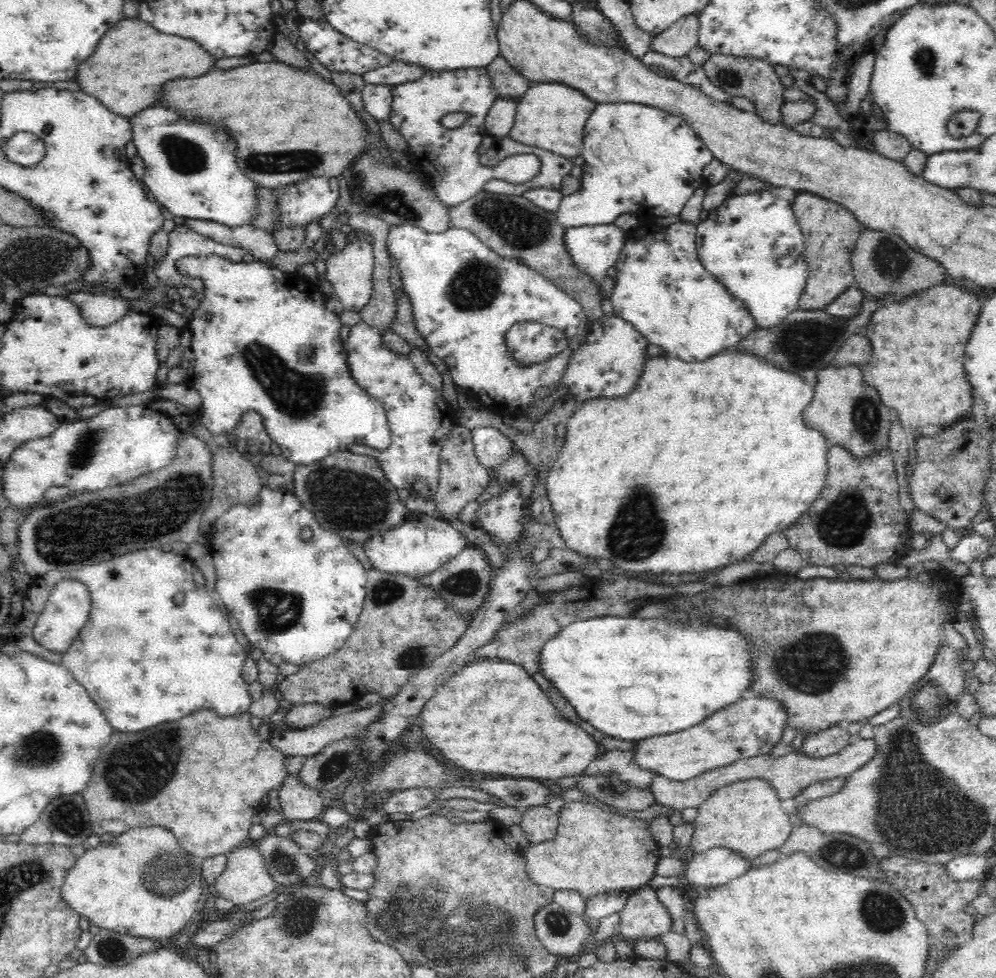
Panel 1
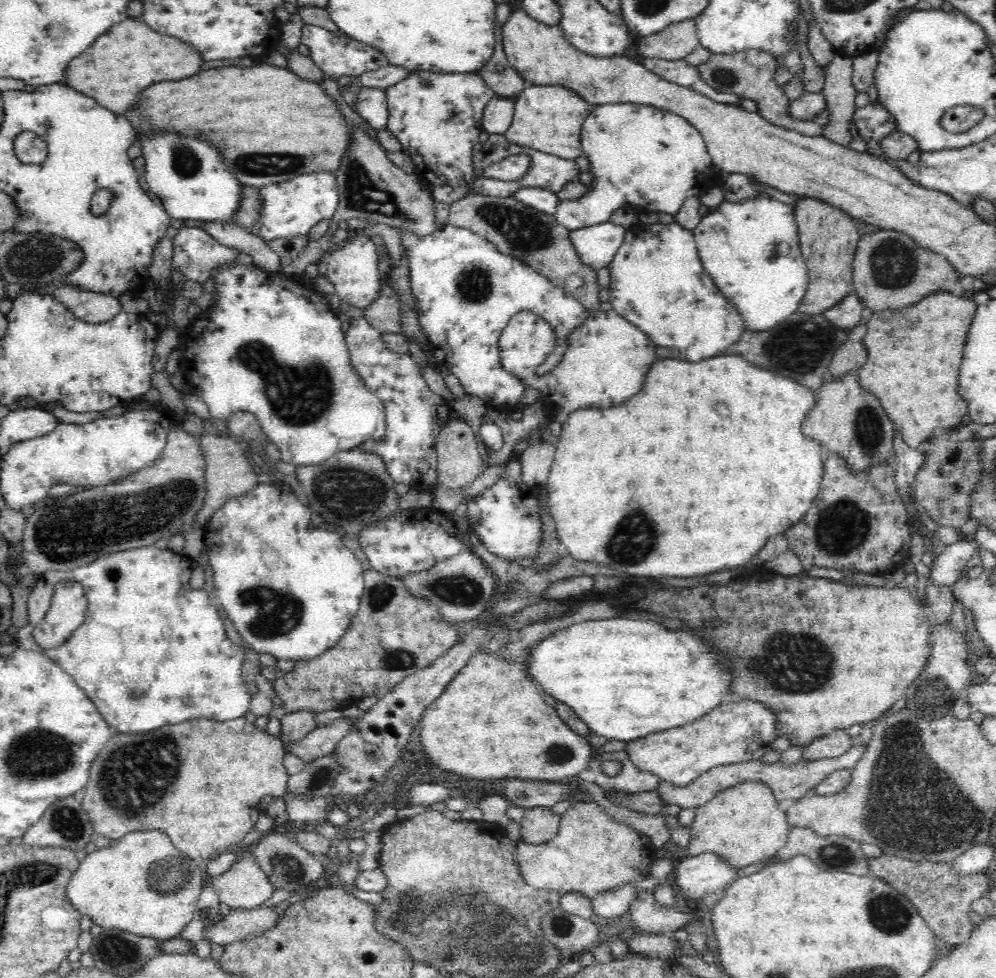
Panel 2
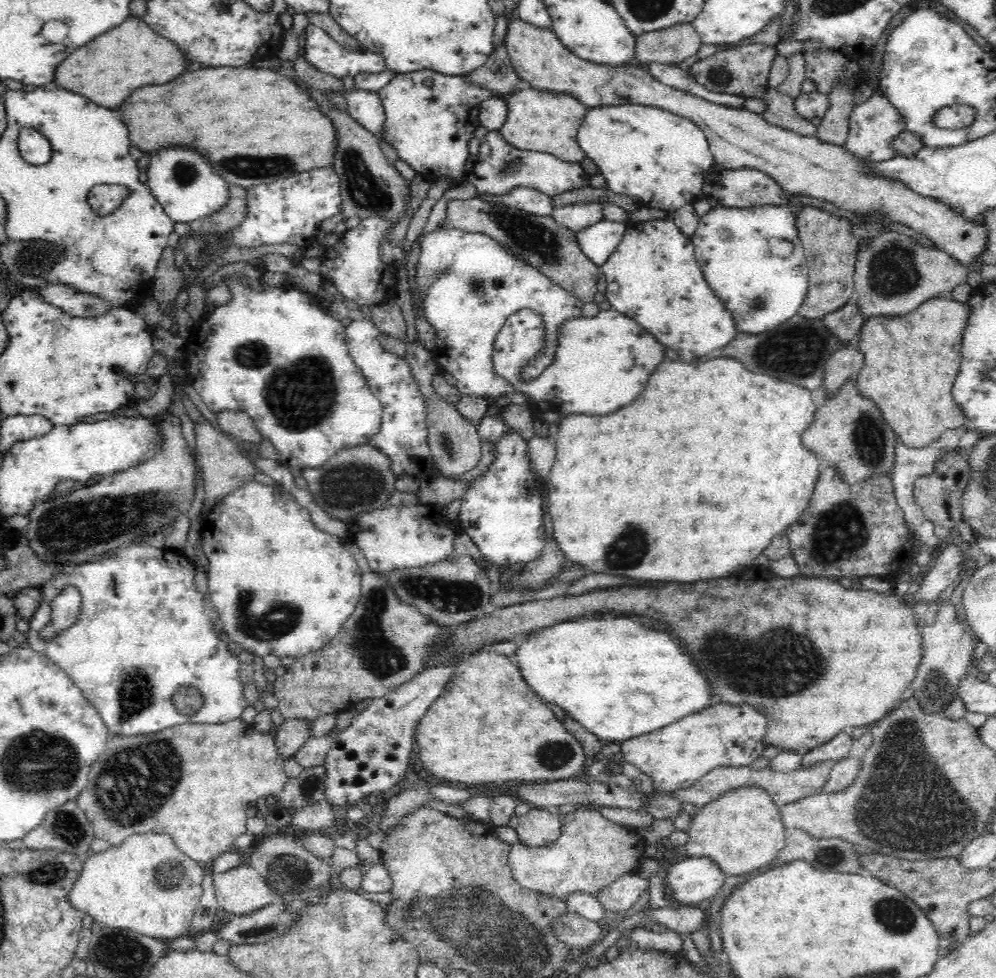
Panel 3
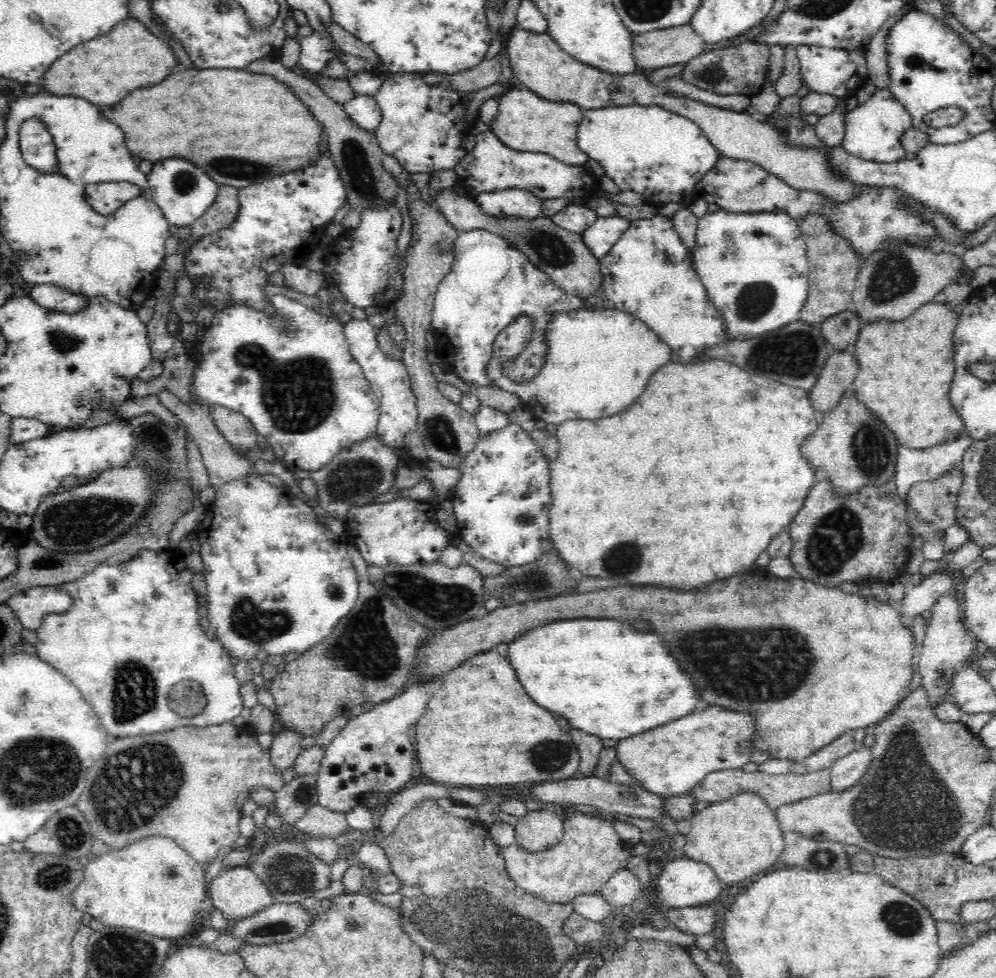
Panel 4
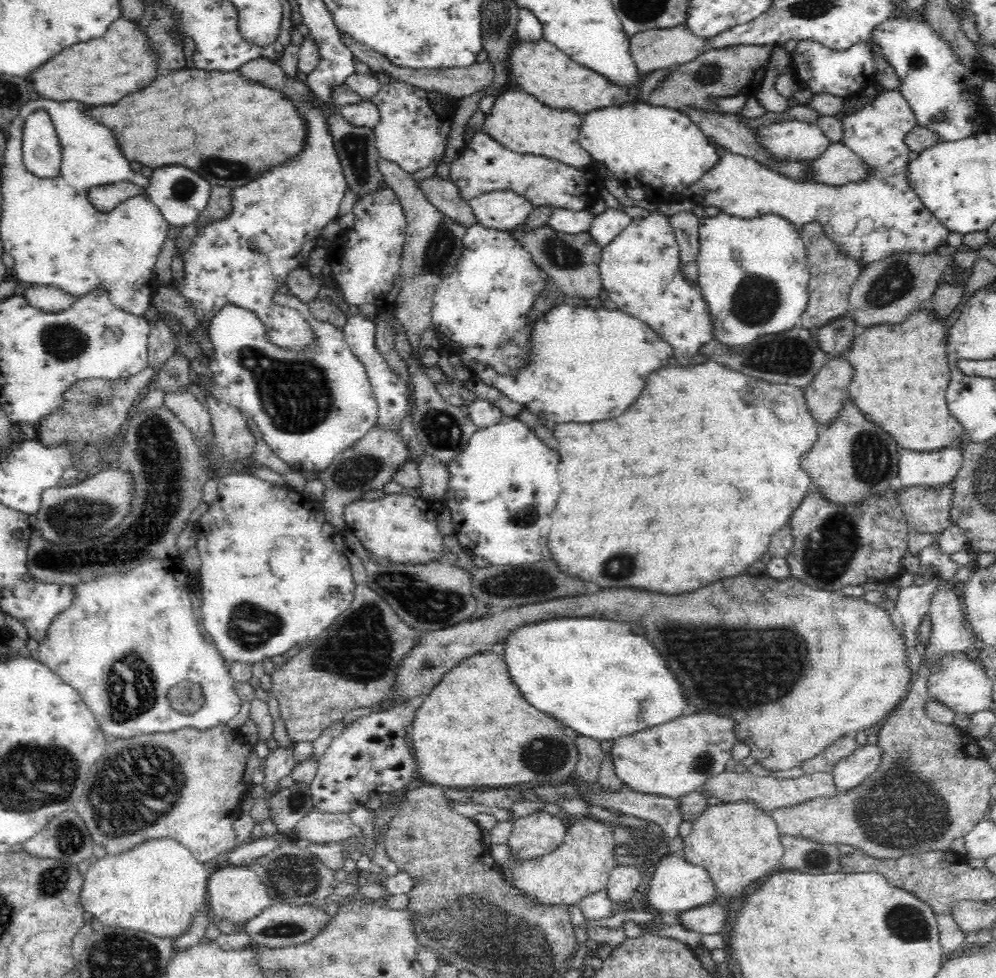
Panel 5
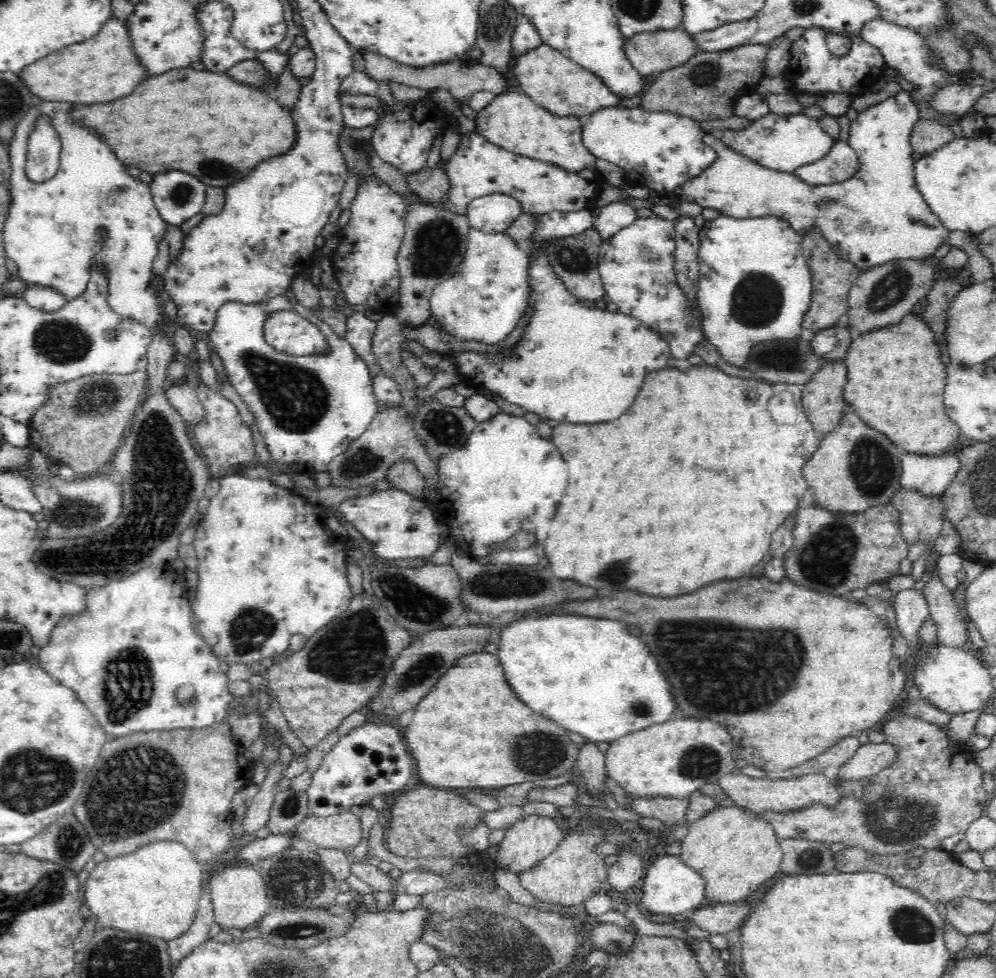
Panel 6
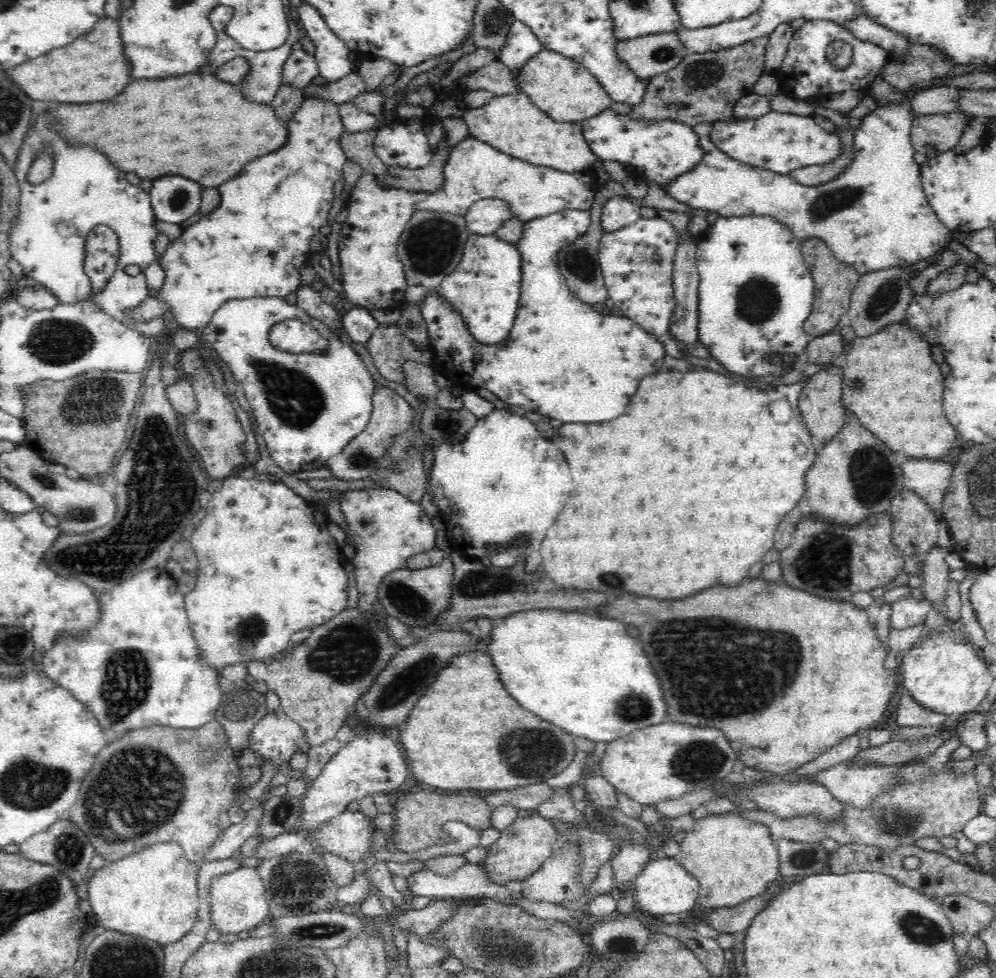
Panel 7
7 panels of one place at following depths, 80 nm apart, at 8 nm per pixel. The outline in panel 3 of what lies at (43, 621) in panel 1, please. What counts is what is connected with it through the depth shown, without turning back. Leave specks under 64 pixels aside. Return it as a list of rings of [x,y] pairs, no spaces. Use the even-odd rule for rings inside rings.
[[[66,585],[50,602],[51,624],[39,631],[38,635],[44,641],[50,641],[64,630],[73,626],[82,610],[82,595],[76,587]]]

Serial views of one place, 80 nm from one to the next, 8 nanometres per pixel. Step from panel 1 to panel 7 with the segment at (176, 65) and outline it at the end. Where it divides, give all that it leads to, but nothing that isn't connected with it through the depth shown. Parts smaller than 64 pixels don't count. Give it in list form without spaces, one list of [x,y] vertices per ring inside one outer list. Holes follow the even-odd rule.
[[[106,17],[96,24],[88,36],[80,36],[66,48],[56,48],[36,60],[28,60],[10,72],[10,78],[34,100],[58,100],[58,102],[100,102],[110,100],[124,92],[132,82],[132,68],[124,56],[119,19]]]

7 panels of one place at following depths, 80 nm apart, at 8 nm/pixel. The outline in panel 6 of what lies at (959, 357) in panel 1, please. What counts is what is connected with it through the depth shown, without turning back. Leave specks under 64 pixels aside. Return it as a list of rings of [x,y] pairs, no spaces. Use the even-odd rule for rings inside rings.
[[[910,312],[904,316],[900,324],[880,327],[880,330],[876,329],[876,332],[870,331],[862,333],[860,337],[852,339],[847,356],[845,357],[848,379],[847,384],[844,386],[844,400],[858,412],[858,416],[860,416],[868,426],[872,426],[874,430],[886,434],[896,446],[902,446],[904,452],[908,451],[921,455],[941,455],[956,442],[956,438],[958,438],[958,434],[960,434],[960,429],[956,424],[952,424],[950,416],[946,414],[946,408],[944,408],[944,386],[946,386],[946,376],[948,376],[948,374],[946,374],[946,366],[944,366],[944,362],[942,362],[942,358],[940,358],[940,348],[938,348],[938,344],[936,344],[934,332],[932,332],[932,328],[930,328],[922,318],[920,315]]]

